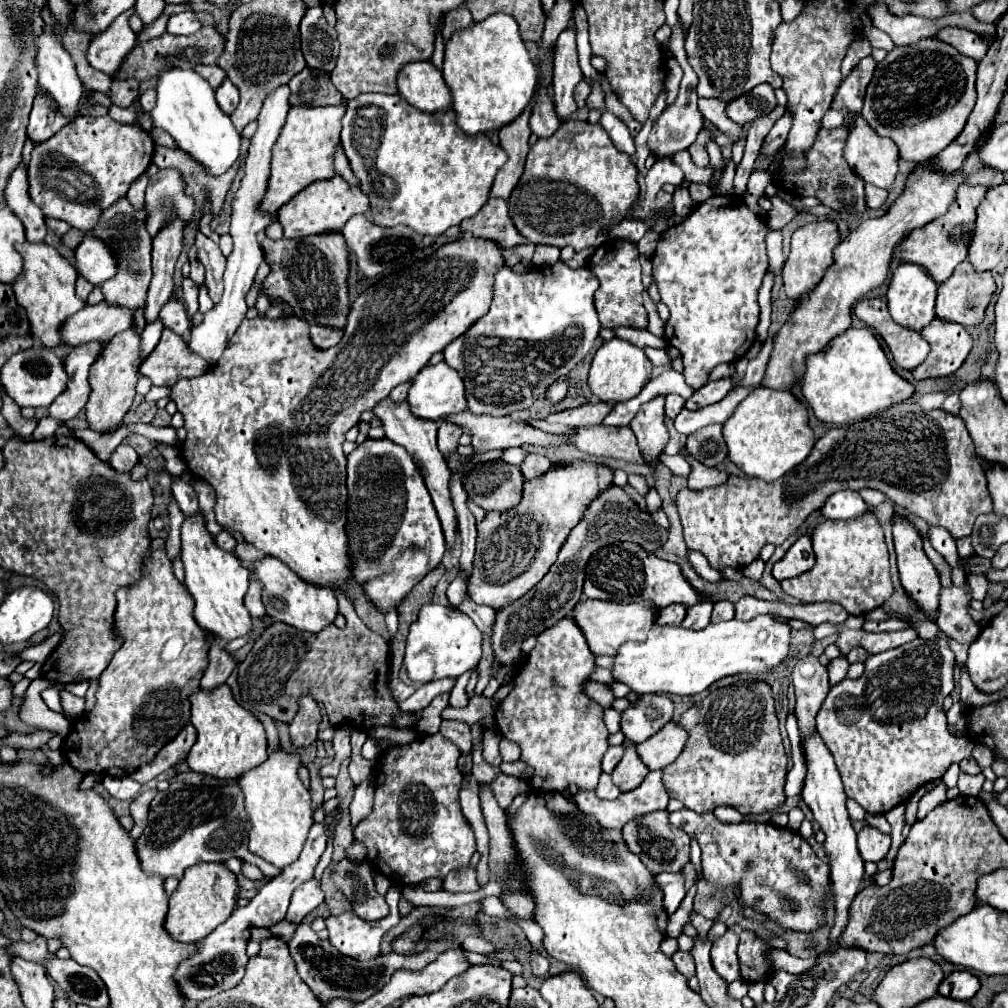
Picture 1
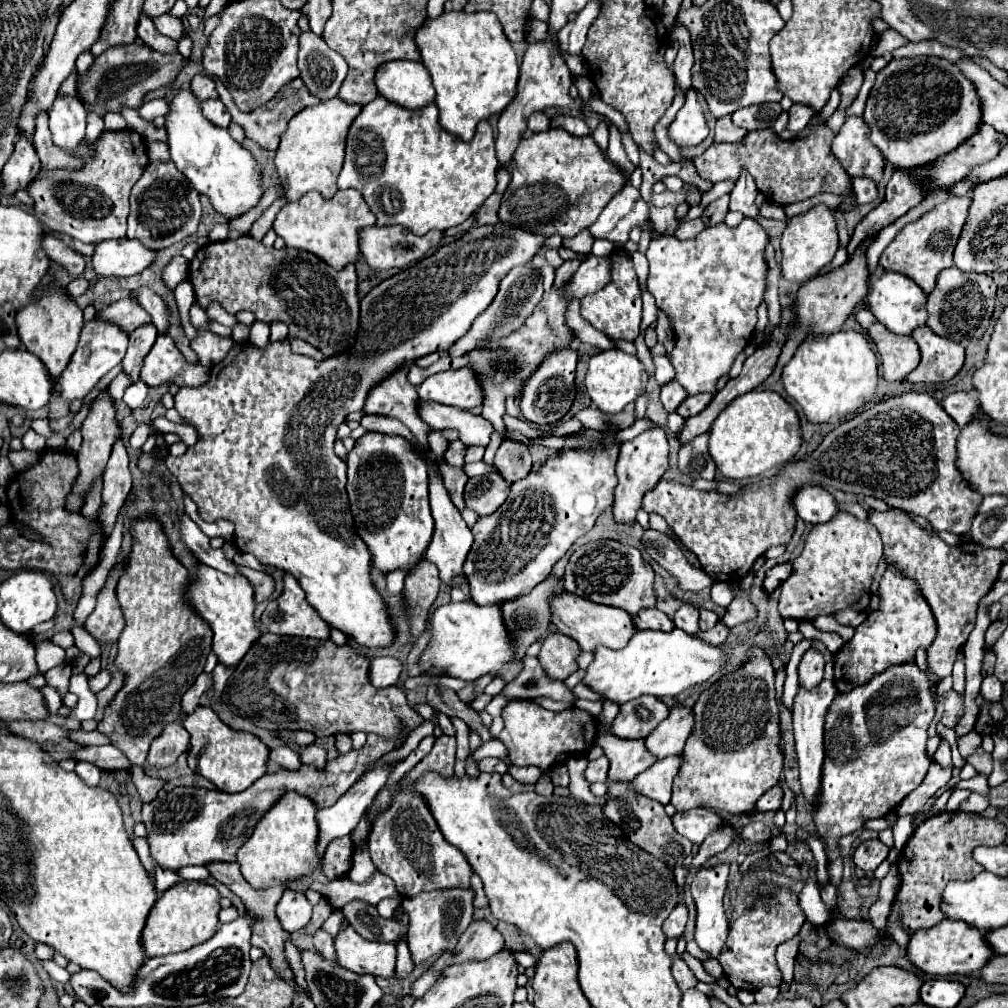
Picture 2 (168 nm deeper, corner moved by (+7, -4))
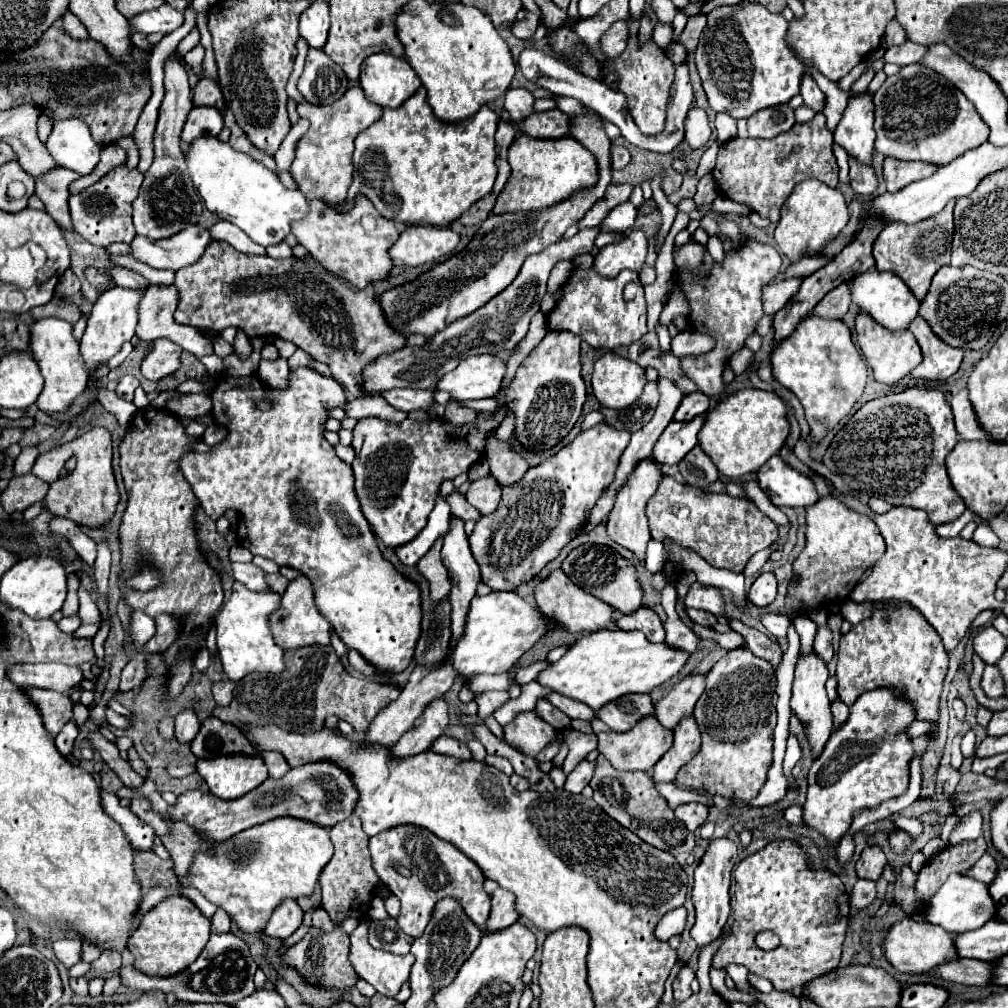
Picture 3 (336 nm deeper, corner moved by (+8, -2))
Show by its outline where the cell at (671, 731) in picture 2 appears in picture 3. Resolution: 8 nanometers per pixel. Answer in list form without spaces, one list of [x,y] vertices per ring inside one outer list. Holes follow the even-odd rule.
[[[702,673],[686,675],[668,691],[668,695],[664,695],[658,703],[654,703],[656,719],[664,727],[674,729],[684,715],[692,715],[694,703],[704,693],[704,687],[706,687],[706,675]]]

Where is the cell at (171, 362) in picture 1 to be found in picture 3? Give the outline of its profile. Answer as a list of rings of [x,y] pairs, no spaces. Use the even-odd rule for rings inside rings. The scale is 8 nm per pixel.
[[[156,339],[150,355],[142,359],[140,371],[148,381],[158,381],[166,375],[172,375],[180,367],[182,347],[170,339]]]

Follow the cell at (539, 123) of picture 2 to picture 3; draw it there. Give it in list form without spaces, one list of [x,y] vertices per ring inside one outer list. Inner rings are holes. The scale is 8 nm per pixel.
[[[520,87],[520,89],[508,89],[506,91],[504,107],[508,109],[508,113],[510,113],[510,117],[514,121],[518,121],[518,119],[534,113],[532,103],[534,103],[534,97],[532,97],[532,93],[528,89]]]

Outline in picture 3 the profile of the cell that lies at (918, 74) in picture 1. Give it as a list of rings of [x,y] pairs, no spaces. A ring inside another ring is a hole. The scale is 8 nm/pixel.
[[[906,65],[874,95],[876,103],[876,151],[902,161],[924,161],[938,167],[948,165],[968,149],[988,139],[988,125],[974,111],[972,103],[944,77],[916,65]]]

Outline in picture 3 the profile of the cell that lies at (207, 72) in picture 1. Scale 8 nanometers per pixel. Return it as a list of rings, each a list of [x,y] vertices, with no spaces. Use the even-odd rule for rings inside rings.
[[[200,79],[196,89],[194,89],[194,105],[204,105],[204,107],[216,107],[218,111],[226,111],[226,103],[222,97],[220,87],[212,79]]]

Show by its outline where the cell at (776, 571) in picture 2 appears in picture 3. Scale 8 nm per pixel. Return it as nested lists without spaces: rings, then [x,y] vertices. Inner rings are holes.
[[[762,573],[750,587],[748,599],[756,607],[766,607],[774,601],[774,597],[776,597],[776,579],[772,573]]]

